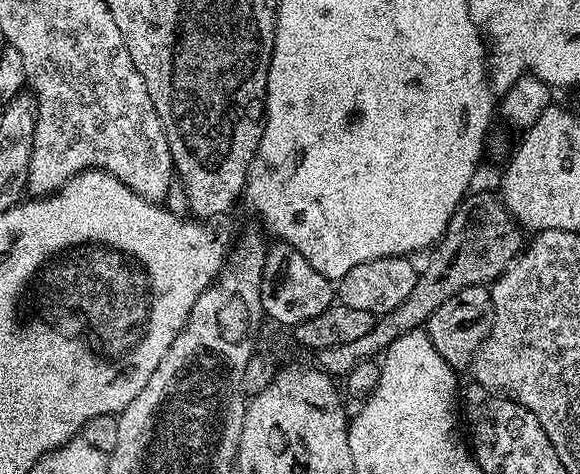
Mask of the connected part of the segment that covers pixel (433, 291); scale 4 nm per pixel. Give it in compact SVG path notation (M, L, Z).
M468 193L463 203L453 212L443 239L430 251L431 259L427 267L419 270L419 279L417 284L413 284L413 292L409 292L409 296L405 296L405 300L401 300L401 304L397 304L397 308L388 314L378 315L373 328L369 328L365 336L349 344L333 344L333 348L318 351L313 359L318 369L324 370L336 380L342 379L356 362L382 355L389 344L393 344L393 340L426 327L429 316L433 316L433 312L437 312L437 308L441 308L449 296L457 296L461 288L487 286L513 265L525 249L524 231L494 193L475 193Z

